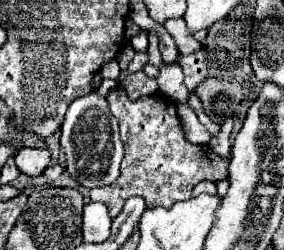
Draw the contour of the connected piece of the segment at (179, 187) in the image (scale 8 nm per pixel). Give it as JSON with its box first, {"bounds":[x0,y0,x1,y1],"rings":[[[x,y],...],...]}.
{"bounds":[89,88,229,218],"rings":[[[115,88],[107,96],[107,102],[113,116],[119,120],[125,158],[121,162],[121,176],[117,182],[103,188],[91,188],[89,198],[105,204],[111,218],[119,216],[125,200],[131,196],[143,196],[149,208],[171,208],[175,202],[187,200],[197,182],[217,182],[219,178],[227,176],[229,158],[217,156],[209,146],[195,146],[185,140],[173,100],[165,98],[163,94],[131,100],[123,88]]]}

